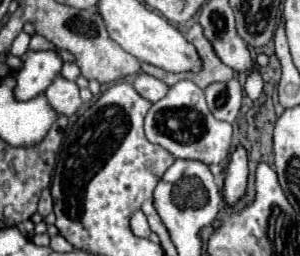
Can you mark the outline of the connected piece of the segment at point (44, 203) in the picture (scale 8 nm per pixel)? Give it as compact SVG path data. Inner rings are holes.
M45 189L45 191L41 193L41 199L39 199L39 209L37 209L37 213L39 213L41 217L47 217L51 211L53 211L53 199L51 199L51 193L49 193L49 189Z

